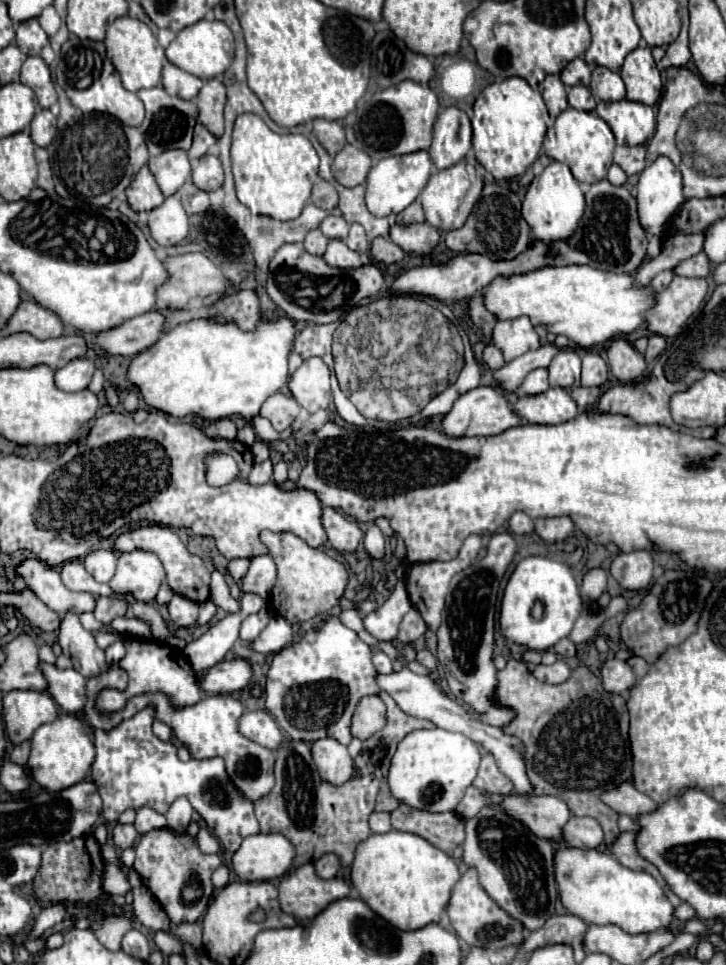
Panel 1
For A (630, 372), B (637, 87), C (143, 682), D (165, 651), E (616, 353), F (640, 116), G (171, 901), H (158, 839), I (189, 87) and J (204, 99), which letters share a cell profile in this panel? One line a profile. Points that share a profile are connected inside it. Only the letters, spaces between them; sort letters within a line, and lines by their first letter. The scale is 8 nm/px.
A E
B
C D
F
G H
I
J

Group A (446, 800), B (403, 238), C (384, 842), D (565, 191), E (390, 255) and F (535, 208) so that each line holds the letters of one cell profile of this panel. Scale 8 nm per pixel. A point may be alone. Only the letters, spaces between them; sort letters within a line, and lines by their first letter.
A
B
C
D F
E

